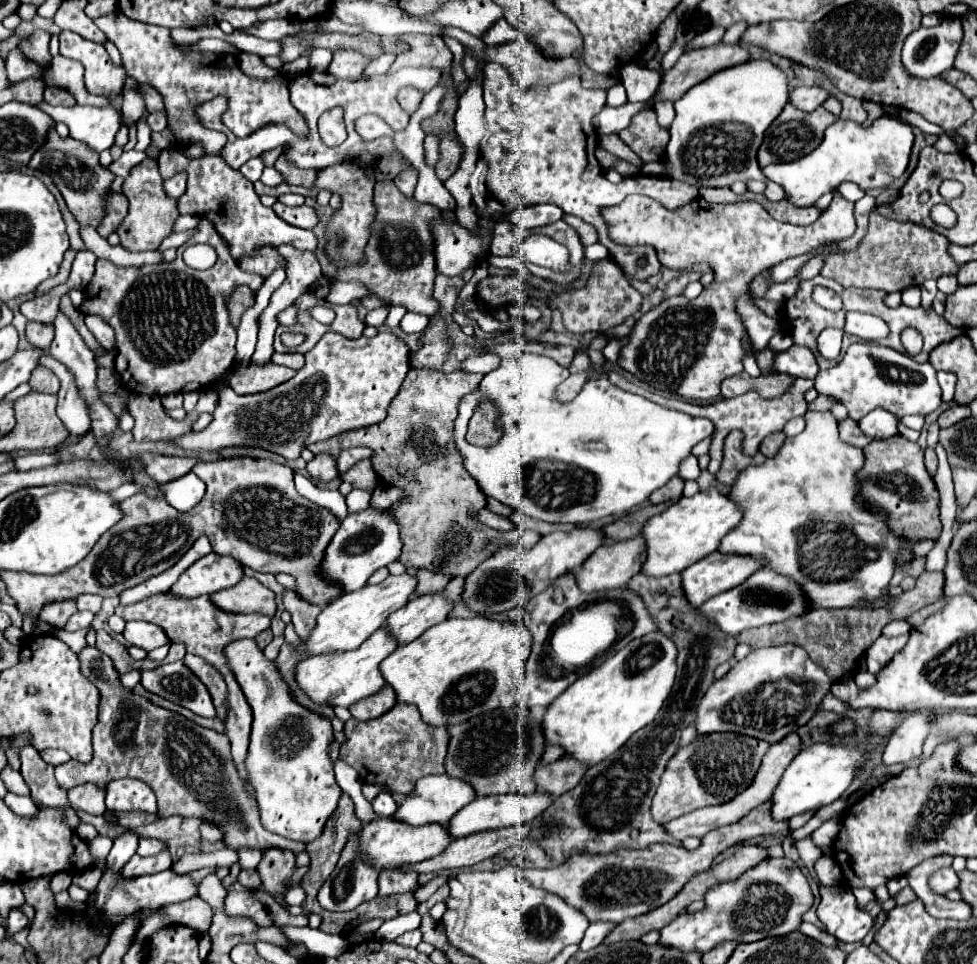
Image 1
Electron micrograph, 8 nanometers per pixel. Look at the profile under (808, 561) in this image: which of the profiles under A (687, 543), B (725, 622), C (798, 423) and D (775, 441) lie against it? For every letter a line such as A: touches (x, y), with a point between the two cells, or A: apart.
A: touches (738, 525)
B: touches (795, 579)
C: touches (799, 432)
D: touches (778, 449)

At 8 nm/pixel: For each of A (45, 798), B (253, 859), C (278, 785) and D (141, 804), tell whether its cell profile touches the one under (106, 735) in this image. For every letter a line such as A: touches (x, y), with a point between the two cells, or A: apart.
A: touches (55, 781)
B: touches (250, 848)
C: touches (269, 830)
D: touches (142, 782)

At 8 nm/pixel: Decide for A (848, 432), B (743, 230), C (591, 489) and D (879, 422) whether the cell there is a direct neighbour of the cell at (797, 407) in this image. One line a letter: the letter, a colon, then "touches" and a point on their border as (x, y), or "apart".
A: apart
B: touches (668, 394)
C: touches (661, 404)
D: apart

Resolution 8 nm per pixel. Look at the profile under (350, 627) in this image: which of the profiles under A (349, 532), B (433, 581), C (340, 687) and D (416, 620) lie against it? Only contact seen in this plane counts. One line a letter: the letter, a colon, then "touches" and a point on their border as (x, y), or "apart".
A: touches (355, 590)
B: touches (417, 582)
C: touches (351, 648)
D: touches (398, 609)

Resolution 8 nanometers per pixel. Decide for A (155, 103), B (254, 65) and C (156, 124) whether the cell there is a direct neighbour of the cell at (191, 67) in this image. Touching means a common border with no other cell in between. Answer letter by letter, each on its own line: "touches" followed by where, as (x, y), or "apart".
A: touches (156, 90)
B: touches (251, 76)
C: touches (168, 117)

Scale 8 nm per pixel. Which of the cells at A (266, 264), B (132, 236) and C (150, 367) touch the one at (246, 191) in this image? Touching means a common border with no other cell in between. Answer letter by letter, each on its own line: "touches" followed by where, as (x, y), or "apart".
A: touches (257, 250)
B: touches (159, 171)
C: touches (216, 230)

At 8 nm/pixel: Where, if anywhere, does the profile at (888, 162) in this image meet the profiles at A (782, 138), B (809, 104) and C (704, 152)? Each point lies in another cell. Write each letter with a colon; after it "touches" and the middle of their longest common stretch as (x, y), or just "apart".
A: touches (805, 154)
B: apart
C: touches (763, 175)

